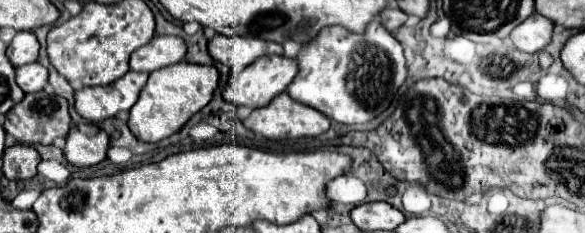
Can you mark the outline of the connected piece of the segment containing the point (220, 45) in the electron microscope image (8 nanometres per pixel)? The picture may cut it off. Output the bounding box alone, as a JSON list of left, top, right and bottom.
[209,35,283,73]

